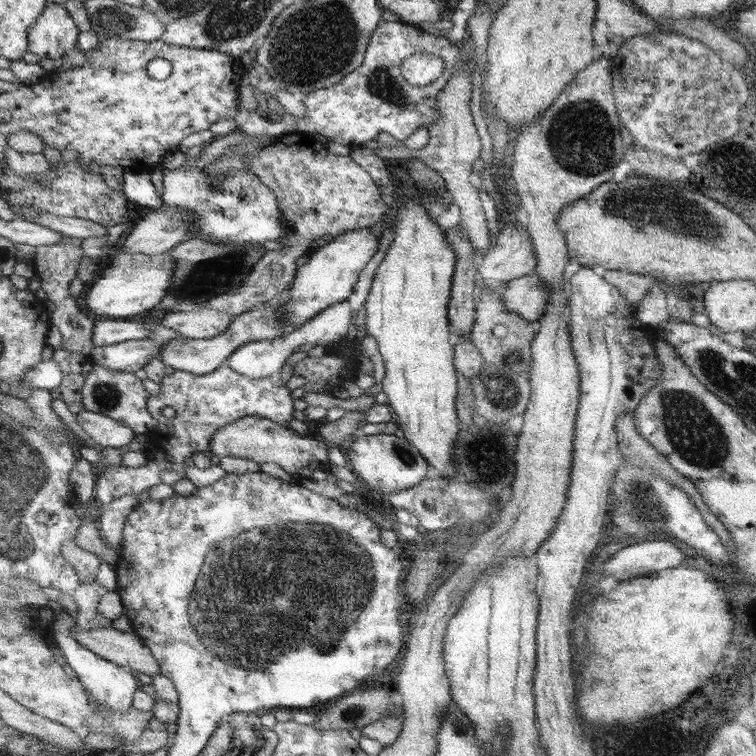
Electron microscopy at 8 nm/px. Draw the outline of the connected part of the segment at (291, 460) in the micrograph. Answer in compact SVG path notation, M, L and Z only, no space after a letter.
M243 417L223 428L213 435L210 450L220 460L224 457L249 459L258 465L275 463L289 475L301 475L311 479L315 470L330 469L330 445L316 434L299 434L293 428L285 428L277 422L258 417Z

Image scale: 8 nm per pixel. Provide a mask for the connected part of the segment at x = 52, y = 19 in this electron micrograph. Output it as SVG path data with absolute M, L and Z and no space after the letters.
M51 2L29 35L29 53L56 61L79 50L81 28L63 5Z

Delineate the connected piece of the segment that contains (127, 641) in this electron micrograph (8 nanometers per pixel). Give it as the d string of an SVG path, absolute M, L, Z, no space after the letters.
M73 628L73 637L83 643L89 650L111 662L127 668L129 671L141 672L150 677L162 674L161 665L145 641L135 632L123 632L113 628Z

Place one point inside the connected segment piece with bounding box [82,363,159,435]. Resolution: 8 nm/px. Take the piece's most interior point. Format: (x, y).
(120, 395)

